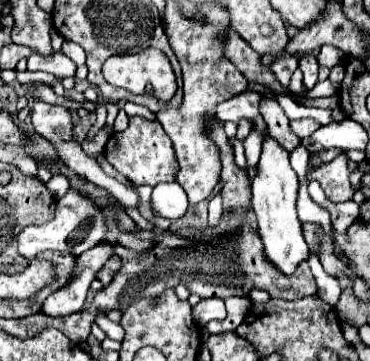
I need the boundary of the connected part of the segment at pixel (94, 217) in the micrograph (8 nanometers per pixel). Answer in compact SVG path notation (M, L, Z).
M68 191L64 197L56 201L56 215L50 223L44 225L28 225L18 233L18 253L26 259L34 259L42 251L60 251L78 257L80 253L92 249L96 243L104 239L106 233L106 223L102 213L80 193Z

